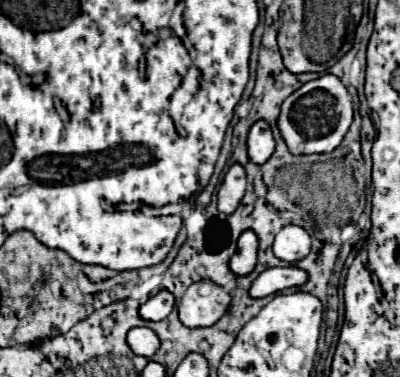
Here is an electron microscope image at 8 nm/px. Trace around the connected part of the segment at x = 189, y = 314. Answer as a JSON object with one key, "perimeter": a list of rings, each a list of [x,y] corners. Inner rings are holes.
{"perimeter":[[[201,279],[193,283],[181,297],[177,309],[185,327],[213,325],[229,307],[231,297],[213,281]]]}

